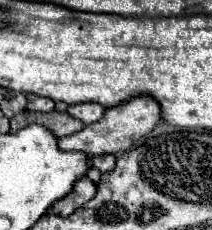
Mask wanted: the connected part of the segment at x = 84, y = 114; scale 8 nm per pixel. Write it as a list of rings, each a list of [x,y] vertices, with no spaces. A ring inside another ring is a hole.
[[[74,104],[74,106],[68,106],[66,112],[72,118],[82,120],[82,124],[92,124],[92,122],[102,118],[104,108],[98,108],[98,104]]]

